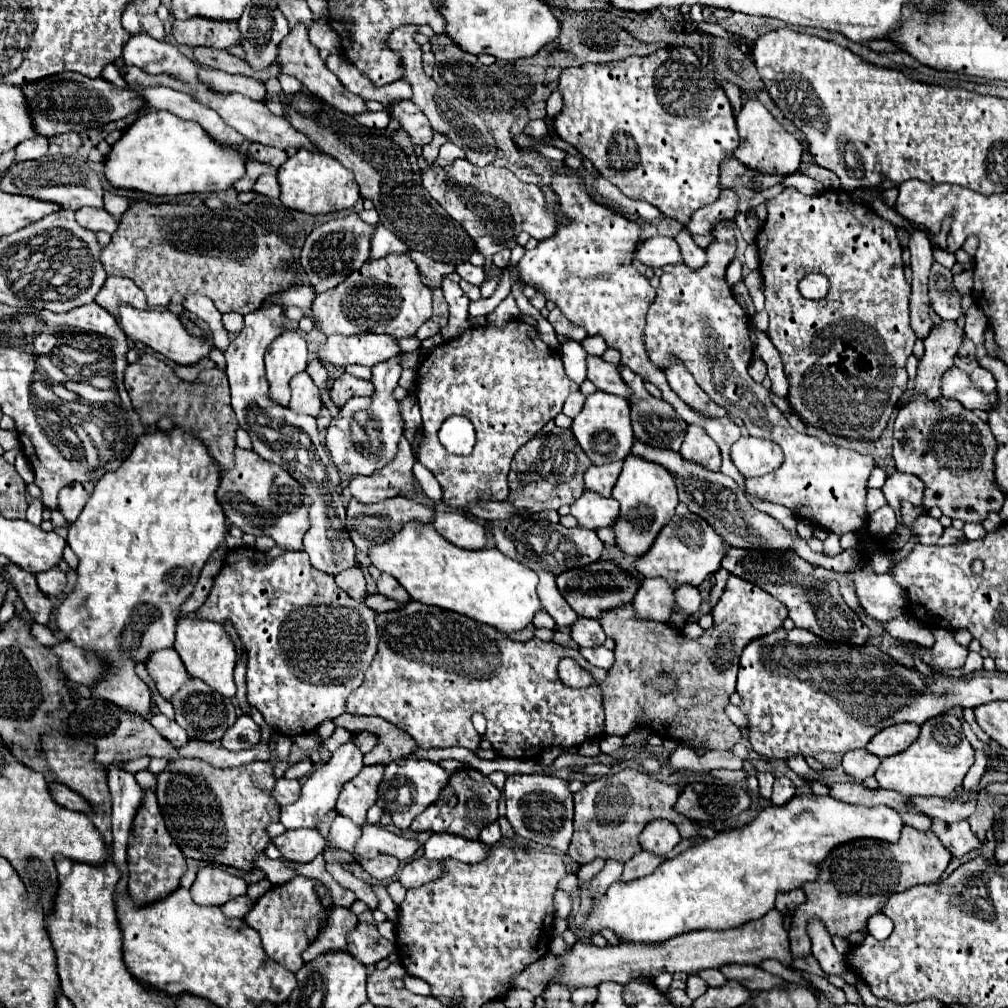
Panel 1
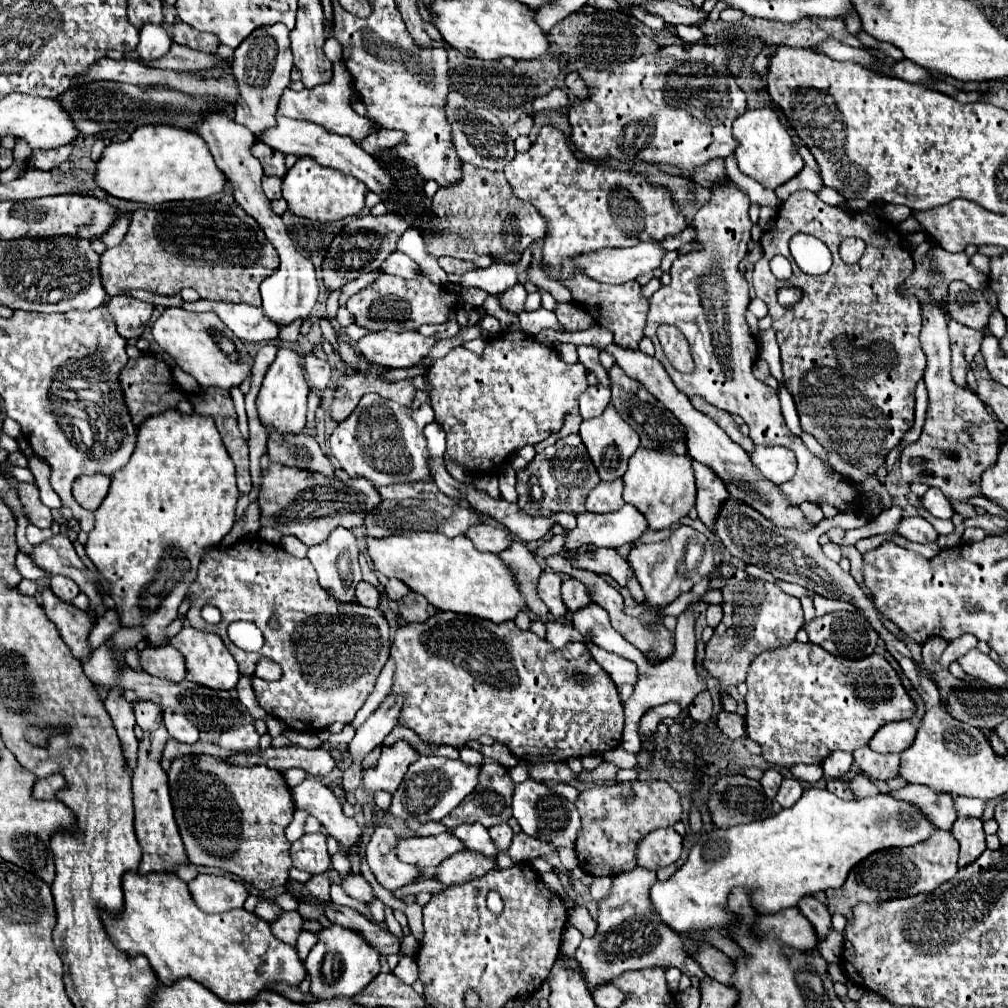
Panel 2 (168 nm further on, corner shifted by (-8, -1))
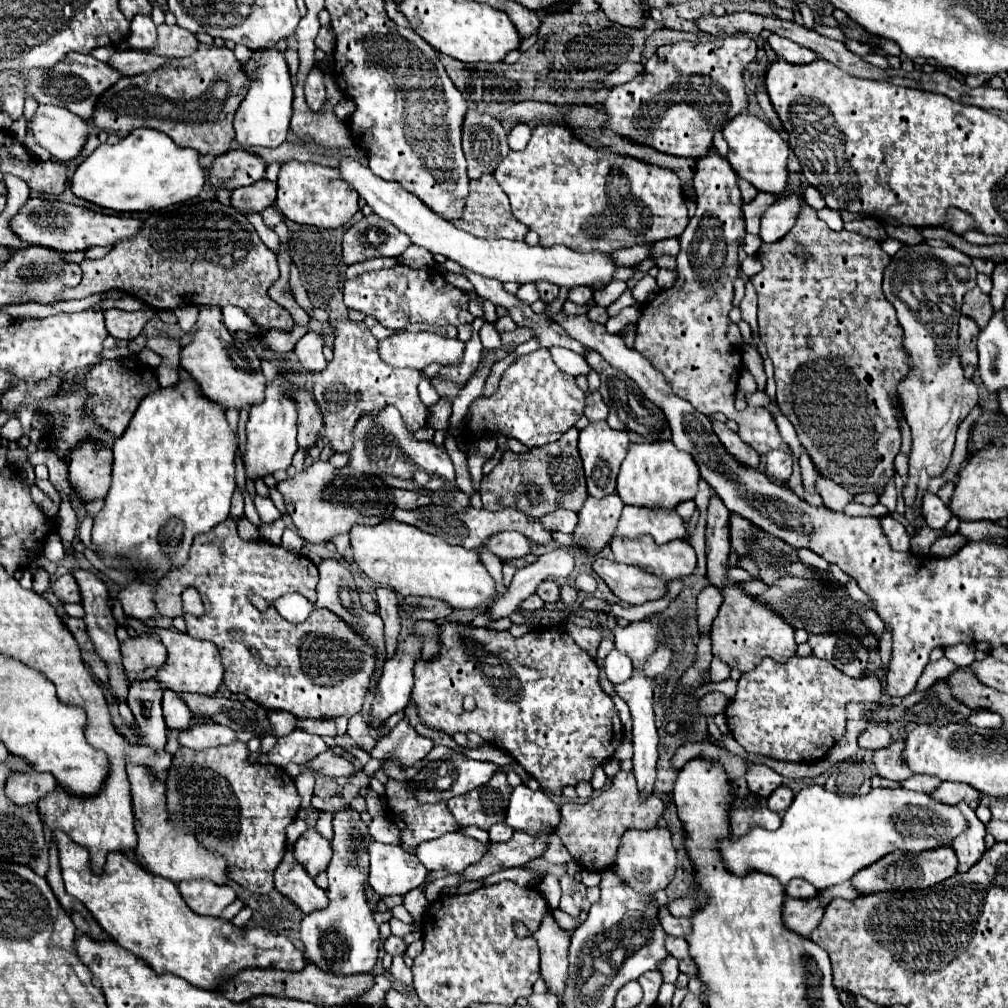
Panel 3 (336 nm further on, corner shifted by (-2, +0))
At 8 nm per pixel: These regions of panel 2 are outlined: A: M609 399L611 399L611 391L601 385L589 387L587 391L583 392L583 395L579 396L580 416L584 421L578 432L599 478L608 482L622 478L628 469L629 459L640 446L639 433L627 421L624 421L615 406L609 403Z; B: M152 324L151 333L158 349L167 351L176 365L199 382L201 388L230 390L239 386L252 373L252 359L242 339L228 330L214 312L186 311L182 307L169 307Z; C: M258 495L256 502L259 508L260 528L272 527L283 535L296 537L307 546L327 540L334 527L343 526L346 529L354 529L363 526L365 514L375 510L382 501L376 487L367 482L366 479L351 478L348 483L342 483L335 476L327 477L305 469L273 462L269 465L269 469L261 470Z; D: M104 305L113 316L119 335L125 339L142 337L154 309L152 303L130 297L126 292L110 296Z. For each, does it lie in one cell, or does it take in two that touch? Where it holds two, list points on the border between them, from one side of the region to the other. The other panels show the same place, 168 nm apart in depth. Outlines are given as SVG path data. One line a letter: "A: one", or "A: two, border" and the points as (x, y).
A: two, border (609, 403), (600, 414), (584, 420)
B: one
C: one
D: one

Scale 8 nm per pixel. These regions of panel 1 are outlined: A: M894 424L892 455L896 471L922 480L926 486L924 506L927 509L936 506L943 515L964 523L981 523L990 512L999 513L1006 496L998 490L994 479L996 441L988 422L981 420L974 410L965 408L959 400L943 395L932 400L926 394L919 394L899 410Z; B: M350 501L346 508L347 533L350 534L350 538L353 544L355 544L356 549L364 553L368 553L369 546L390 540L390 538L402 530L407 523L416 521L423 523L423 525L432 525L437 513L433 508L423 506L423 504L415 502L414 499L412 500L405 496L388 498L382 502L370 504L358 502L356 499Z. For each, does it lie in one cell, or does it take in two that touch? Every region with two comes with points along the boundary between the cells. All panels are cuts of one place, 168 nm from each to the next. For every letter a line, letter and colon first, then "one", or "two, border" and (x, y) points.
A: one
B: one

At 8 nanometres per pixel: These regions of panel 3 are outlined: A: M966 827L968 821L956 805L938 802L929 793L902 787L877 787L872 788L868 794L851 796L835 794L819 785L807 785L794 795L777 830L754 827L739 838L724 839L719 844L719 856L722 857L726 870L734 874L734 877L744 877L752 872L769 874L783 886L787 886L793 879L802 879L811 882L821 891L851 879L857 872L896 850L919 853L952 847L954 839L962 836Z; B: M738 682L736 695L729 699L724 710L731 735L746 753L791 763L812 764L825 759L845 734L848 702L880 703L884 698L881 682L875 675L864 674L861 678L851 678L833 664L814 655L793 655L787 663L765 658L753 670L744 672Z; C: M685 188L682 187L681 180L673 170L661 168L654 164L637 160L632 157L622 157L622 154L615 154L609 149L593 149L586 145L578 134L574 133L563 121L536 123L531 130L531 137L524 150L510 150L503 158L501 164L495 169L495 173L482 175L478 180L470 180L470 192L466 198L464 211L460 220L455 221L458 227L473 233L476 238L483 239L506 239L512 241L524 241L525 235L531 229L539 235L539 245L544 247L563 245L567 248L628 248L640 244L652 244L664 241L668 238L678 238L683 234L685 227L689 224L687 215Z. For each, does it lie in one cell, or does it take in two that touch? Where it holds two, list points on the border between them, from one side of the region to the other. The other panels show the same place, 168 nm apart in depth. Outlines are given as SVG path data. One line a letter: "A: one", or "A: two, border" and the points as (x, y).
A: one
B: one
C: two, border (493, 173), (492, 176), (509, 200), (512, 214), (530, 228)

